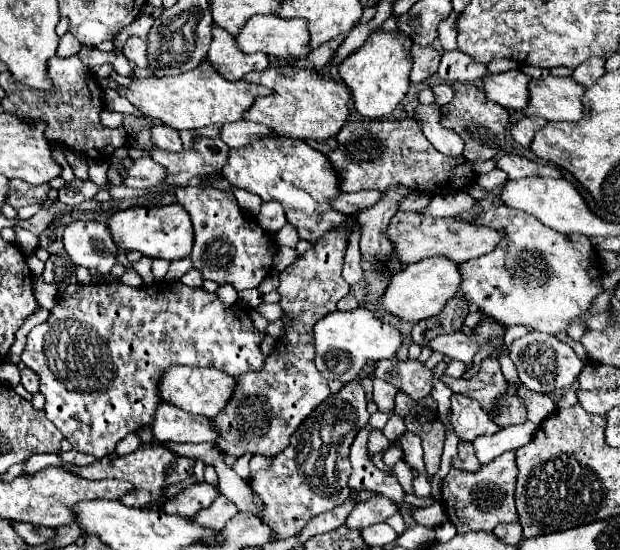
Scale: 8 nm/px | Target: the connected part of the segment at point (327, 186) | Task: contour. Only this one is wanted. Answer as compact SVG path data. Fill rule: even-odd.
M260 138L252 140L242 148L230 148L228 162L220 174L230 182L234 188L248 190L258 194L262 200L276 200L282 204L286 212L286 220L298 230L298 236L316 242L328 228L346 224L348 228L354 226L354 220L330 208L330 200L340 192L340 180L336 172L328 166L328 160L322 152L310 148L302 140L292 138Z

